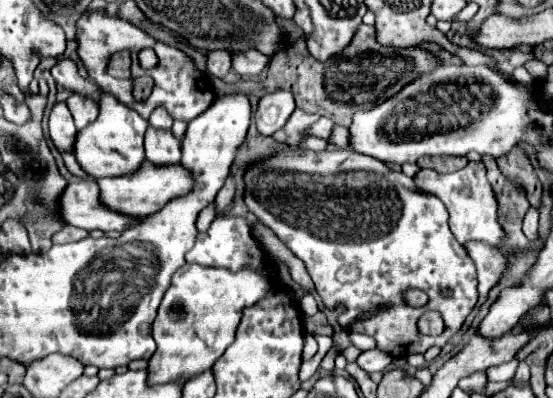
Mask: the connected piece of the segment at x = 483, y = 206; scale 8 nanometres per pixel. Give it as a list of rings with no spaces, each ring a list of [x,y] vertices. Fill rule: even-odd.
[[[470,162],[466,168],[452,172],[452,174],[438,174],[434,170],[420,170],[414,176],[416,186],[422,192],[434,194],[438,196],[448,214],[450,214],[450,230],[454,234],[454,238],[464,246],[466,242],[484,242],[496,250],[500,250],[506,256],[512,256],[512,248],[508,248],[504,244],[506,240],[506,232],[504,228],[498,224],[498,204],[496,204],[496,194],[492,190],[492,186],[486,180],[486,168],[482,162]]]

